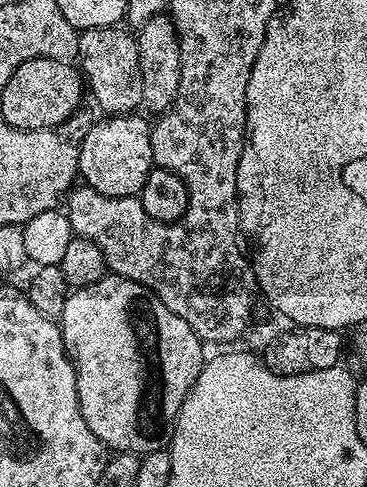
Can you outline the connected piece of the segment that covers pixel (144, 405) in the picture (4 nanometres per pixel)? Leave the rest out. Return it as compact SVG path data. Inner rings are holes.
M107 273L91 285L70 290L67 305L63 305L59 326L65 352L69 354L69 359L73 363L74 369L77 370L77 396L83 413L83 421L87 421L91 433L95 433L95 437L99 437L99 441L104 443L106 448L117 453L144 453L168 448L176 428L177 418L181 415L183 401L188 397L189 390L195 385L199 373L205 368L207 358L206 348L200 337L191 329L191 325L187 325L187 321L183 321L183 317L171 313L171 309L167 309L167 305L163 305L163 301L159 301L159 297L155 297L143 285L130 279L124 279L121 275Z

